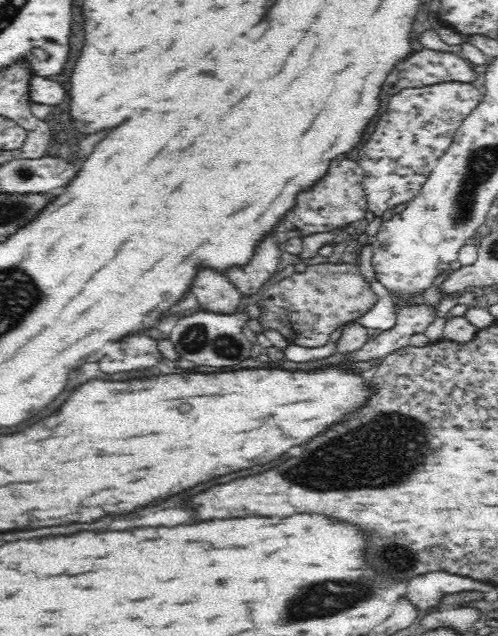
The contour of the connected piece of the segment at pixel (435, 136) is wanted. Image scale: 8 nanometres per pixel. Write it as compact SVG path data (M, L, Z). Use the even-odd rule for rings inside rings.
M434 82L424 87L406 87L389 95L386 111L378 115L376 129L358 149L356 164L362 168L367 209L381 216L388 209L410 201L423 184L438 157L446 153L455 131L476 109L482 95L472 83Z

